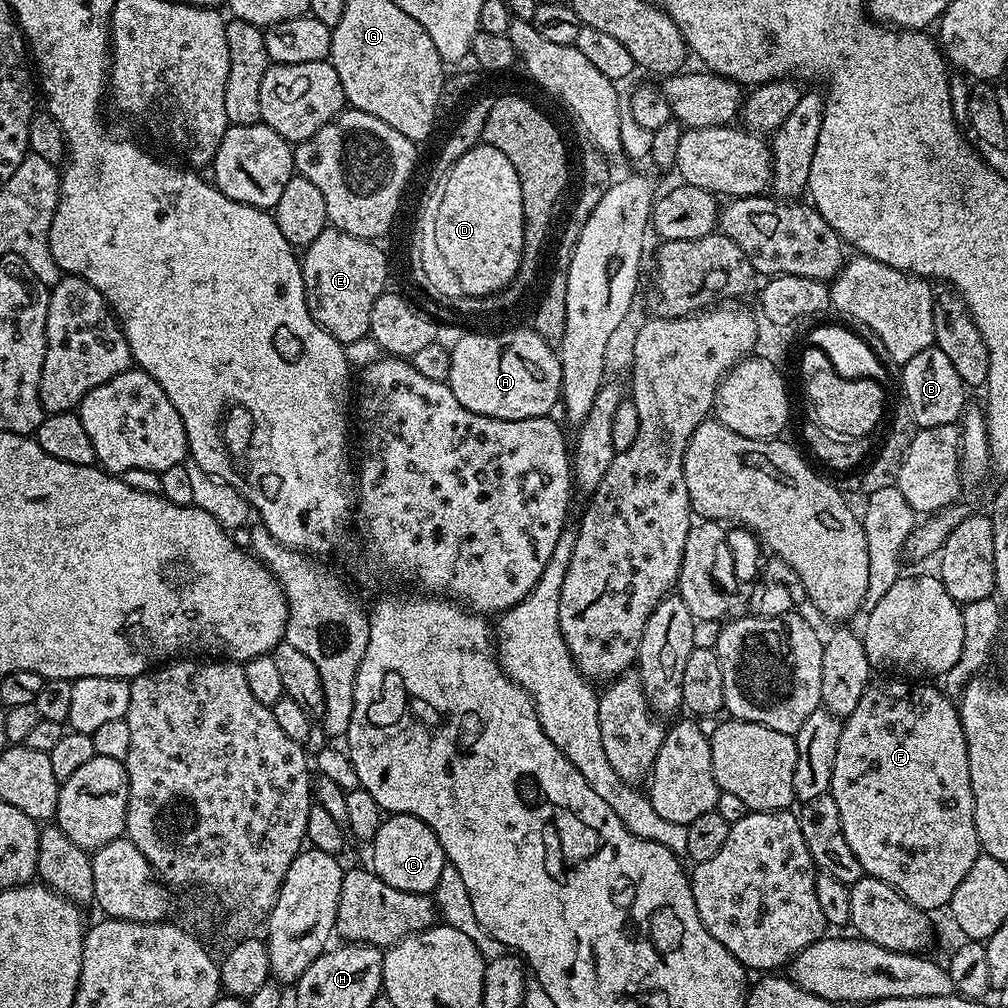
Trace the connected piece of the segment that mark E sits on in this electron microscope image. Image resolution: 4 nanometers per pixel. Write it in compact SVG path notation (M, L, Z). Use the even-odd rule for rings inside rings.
M329 226L303 249L304 293L310 314L342 345L351 346L369 335L370 310L389 287L388 256L380 246Z

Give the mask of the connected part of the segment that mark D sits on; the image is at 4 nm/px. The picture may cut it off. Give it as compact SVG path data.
M483 142L466 150L446 174L448 188L438 207L442 215L436 219L436 237L442 240L442 250L450 262L461 267L465 288L472 288L477 296L501 292L514 279L524 253L518 174L514 174L514 166L502 150Z

